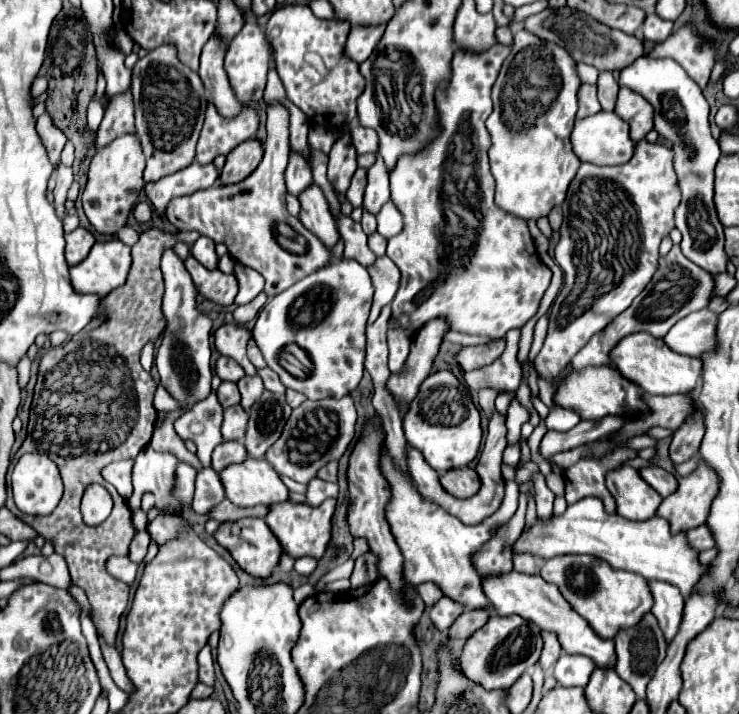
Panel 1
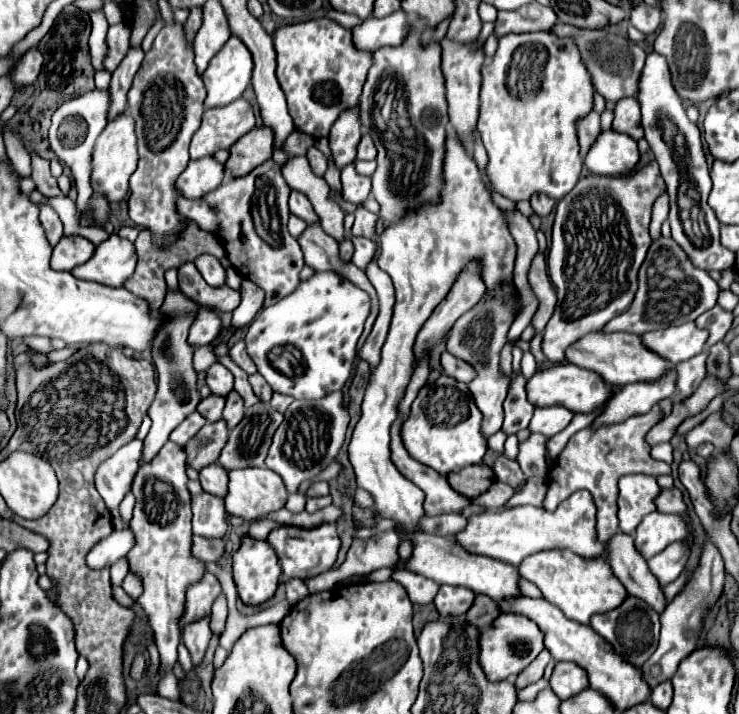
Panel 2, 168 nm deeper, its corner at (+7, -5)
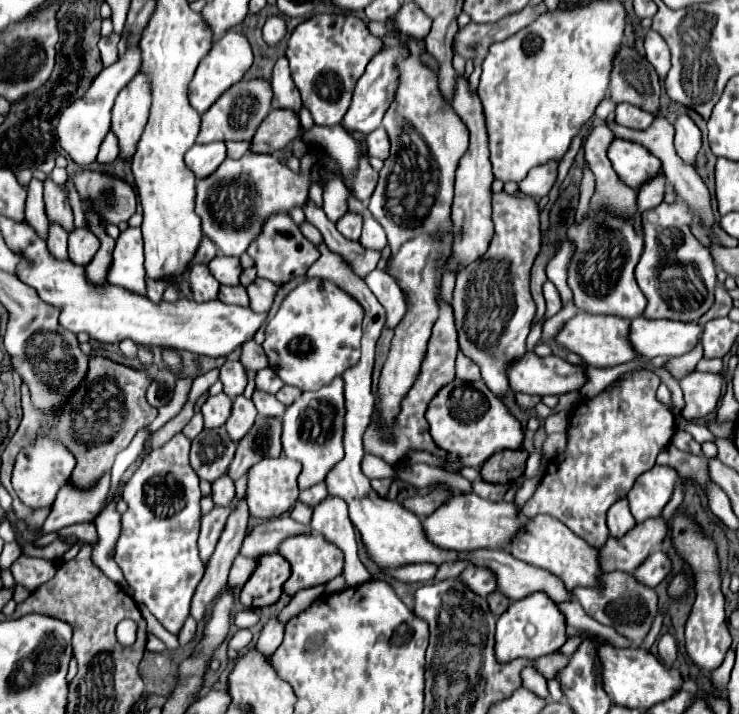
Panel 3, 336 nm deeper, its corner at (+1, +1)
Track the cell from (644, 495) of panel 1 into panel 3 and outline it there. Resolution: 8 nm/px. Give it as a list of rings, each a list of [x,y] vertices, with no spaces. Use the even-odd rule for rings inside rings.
[[[655,466],[643,472],[627,494],[633,518],[637,522],[645,522],[647,518],[659,516],[665,504],[671,500],[675,482],[677,472],[669,466]]]

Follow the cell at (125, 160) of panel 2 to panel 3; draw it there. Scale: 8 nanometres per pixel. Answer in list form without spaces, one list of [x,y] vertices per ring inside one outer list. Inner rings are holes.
[[[137,74],[117,96],[111,110],[111,130],[119,140],[119,158],[131,162],[135,146],[147,124],[151,90],[145,74]]]

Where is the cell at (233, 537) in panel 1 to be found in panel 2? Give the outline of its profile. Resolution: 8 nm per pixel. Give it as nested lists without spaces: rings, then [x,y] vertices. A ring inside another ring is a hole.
[[[243,536],[241,548],[233,554],[233,576],[243,604],[259,606],[271,600],[277,590],[281,576],[277,554],[265,540]]]

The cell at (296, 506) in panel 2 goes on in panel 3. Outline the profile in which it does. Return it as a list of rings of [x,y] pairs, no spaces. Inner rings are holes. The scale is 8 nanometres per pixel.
[[[297,500],[297,504],[293,506],[293,512],[291,512],[291,518],[293,518],[293,520],[297,520],[297,522],[303,522],[303,524],[309,524],[311,514],[313,514],[313,508],[311,508],[311,506],[307,506],[305,502]]]

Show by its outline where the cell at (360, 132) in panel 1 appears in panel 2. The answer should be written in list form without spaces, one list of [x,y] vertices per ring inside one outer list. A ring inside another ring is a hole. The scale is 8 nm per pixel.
[[[363,134],[361,142],[359,142],[359,150],[357,150],[357,160],[375,160],[375,156],[377,156],[377,150],[375,150],[371,136]]]

